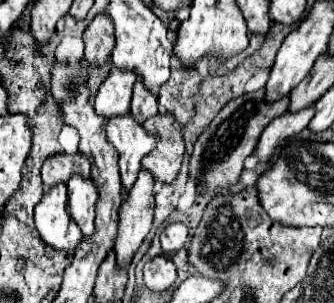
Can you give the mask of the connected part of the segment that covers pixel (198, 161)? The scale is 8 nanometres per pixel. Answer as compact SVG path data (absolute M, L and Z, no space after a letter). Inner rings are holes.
M264 87L254 93L244 93L226 103L194 145L194 153L190 159L190 177L204 183L206 189L228 189L230 185L234 185L242 173L244 159L256 149L264 127L272 119L276 119L276 115L284 115L286 111L288 95L284 95L280 103L264 103Z

